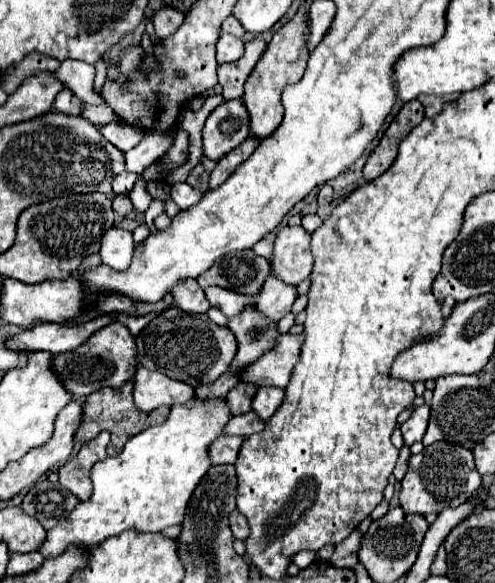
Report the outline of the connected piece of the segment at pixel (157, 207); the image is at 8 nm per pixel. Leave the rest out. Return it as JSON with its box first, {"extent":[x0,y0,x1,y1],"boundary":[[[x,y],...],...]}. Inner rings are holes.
{"extent":[144,200,164,233],"boundary":[[[153,200],[144,213],[146,224],[148,225],[151,233],[156,233],[158,231],[153,222],[155,217],[161,213],[164,213],[164,202],[161,200]]]}

